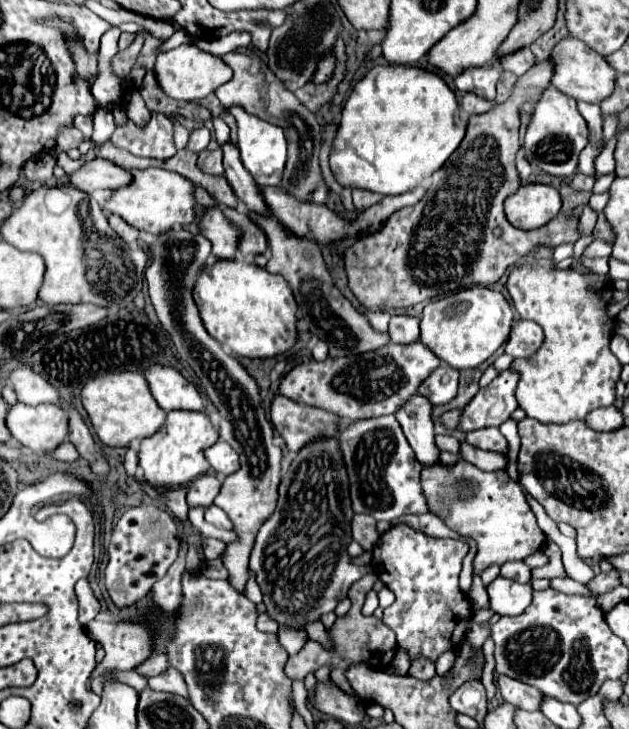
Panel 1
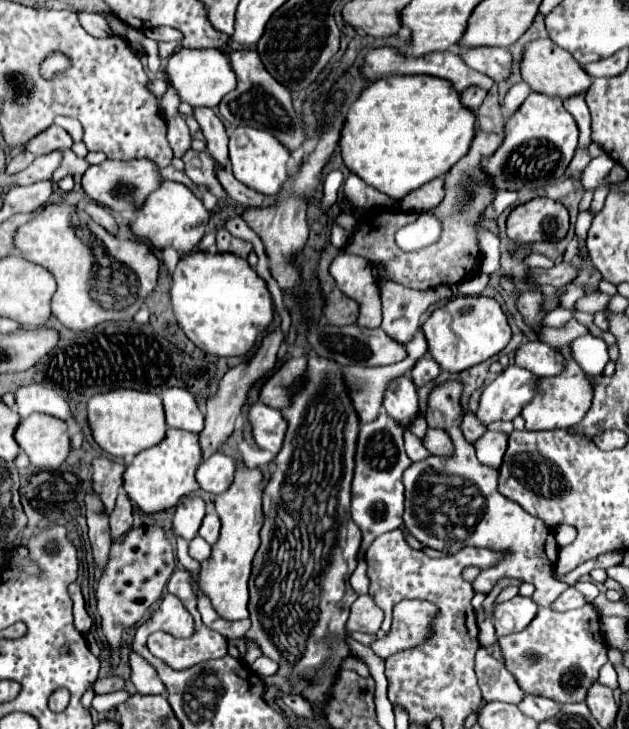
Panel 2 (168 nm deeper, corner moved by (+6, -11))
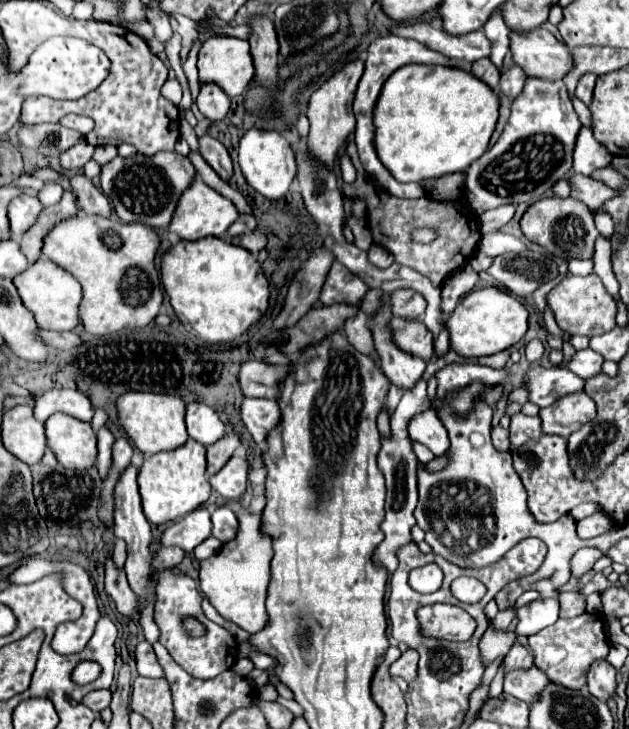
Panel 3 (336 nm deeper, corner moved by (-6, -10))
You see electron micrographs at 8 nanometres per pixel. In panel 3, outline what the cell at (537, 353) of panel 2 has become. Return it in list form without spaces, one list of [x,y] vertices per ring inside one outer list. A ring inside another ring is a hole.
[[[586,348],[586,350],[578,350],[578,352],[572,356],[570,362],[560,362],[558,366],[560,366],[560,368],[568,368],[568,370],[574,372],[578,378],[588,380],[590,376],[594,376],[594,374],[600,372],[602,362],[604,362],[604,358],[602,358],[598,352]]]

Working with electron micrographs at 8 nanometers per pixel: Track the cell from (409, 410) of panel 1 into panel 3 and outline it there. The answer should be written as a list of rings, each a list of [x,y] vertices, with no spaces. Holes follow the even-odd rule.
[[[386,296],[384,310],[380,310],[380,314],[376,314],[376,318],[370,320],[370,330],[374,334],[374,346],[380,354],[380,366],[384,374],[396,388],[406,392],[406,390],[412,390],[416,382],[422,378],[426,362],[422,358],[404,354],[402,350],[394,346],[390,338],[390,330],[388,330],[390,318],[392,314],[388,310],[388,296]]]

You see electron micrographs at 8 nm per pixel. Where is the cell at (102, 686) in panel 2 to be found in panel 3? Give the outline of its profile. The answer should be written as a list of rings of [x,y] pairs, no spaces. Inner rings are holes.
[[[92,690],[88,696],[84,696],[84,704],[88,708],[92,708],[94,712],[100,712],[104,708],[108,708],[112,700],[112,692],[110,690]]]

